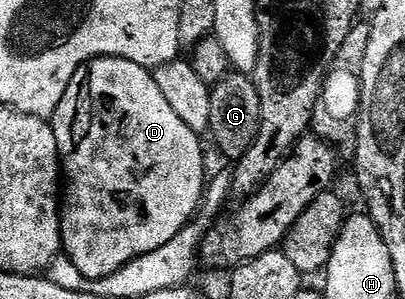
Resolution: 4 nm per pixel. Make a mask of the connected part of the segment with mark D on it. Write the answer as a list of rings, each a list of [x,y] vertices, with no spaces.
[[[93,58],[91,62],[78,69],[76,76],[68,84],[68,92],[64,92],[64,100],[60,100],[60,108],[56,108],[52,125],[65,182],[64,201],[60,206],[62,250],[65,257],[69,258],[72,264],[76,264],[76,268],[80,268],[85,278],[92,280],[107,278],[116,273],[124,264],[148,252],[156,252],[156,248],[168,244],[168,240],[172,240],[172,236],[176,236],[176,232],[184,229],[197,214],[204,193],[204,183],[208,178],[208,173],[206,174],[205,168],[202,167],[202,146],[198,143],[201,142],[199,135],[194,134],[192,128],[188,128],[188,124],[184,124],[184,120],[176,116],[176,112],[172,112],[172,107],[168,104],[168,100],[164,100],[160,88],[156,88],[156,80],[147,67],[132,64],[132,60],[123,58]]]

